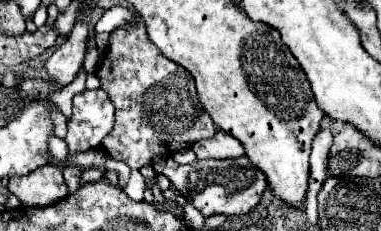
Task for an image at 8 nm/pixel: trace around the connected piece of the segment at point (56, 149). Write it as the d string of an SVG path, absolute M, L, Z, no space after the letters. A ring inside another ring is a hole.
M55 136L49 138L49 150L51 150L51 154L53 154L53 158L57 162L59 162L59 156L65 156L67 154L67 146L63 144L61 138L55 138Z

